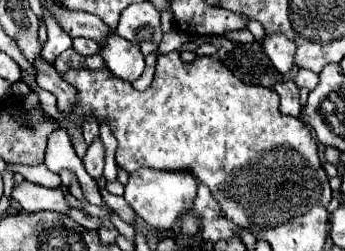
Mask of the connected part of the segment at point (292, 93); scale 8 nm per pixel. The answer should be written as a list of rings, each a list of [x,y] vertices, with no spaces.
[[[279,80],[273,90],[281,98],[281,112],[289,116],[299,116],[301,114],[301,104],[299,104],[299,88],[291,80]]]

